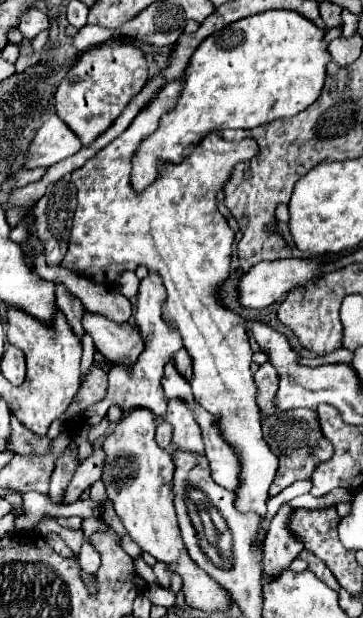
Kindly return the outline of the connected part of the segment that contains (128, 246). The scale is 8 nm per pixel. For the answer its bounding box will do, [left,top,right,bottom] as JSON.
[62,79,278,517]

